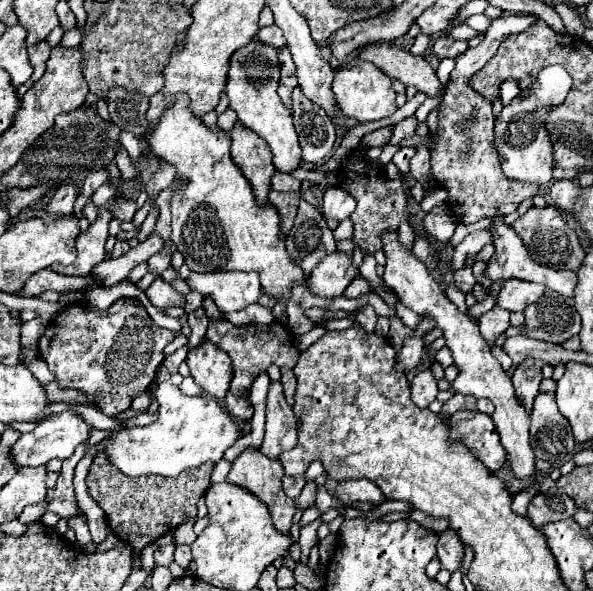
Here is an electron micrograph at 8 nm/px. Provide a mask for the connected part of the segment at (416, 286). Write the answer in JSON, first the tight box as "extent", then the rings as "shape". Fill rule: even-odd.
{"extent":[383,234,535,478],"shape":[[[397,234],[385,236],[385,254],[387,254],[387,266],[385,266],[383,280],[385,280],[387,288],[391,288],[397,294],[399,302],[405,308],[409,308],[421,316],[429,316],[437,324],[437,328],[443,330],[443,338],[447,340],[447,348],[453,354],[455,366],[459,368],[459,376],[451,384],[453,390],[461,392],[461,394],[475,396],[475,398],[487,398],[493,402],[495,412],[491,418],[493,418],[497,432],[501,436],[501,444],[507,450],[511,470],[517,478],[531,478],[535,474],[535,454],[533,454],[531,438],[529,438],[529,414],[523,408],[523,404],[517,400],[509,374],[493,358],[491,348],[489,348],[487,340],[481,336],[477,322],[473,322],[467,314],[463,314],[443,294],[443,290],[431,278],[425,264],[419,262],[409,250],[405,250],[397,242]]]}

